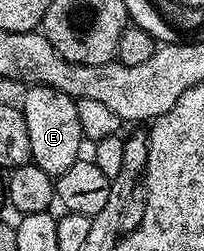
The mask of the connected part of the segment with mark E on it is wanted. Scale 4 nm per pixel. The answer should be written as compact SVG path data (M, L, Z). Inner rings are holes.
M29 87L26 92L25 100L20 100L19 106L27 121L27 134L31 137L31 161L56 177L71 169L71 165L75 165L75 161L83 155L77 100L67 93L59 93L59 89L54 87Z

